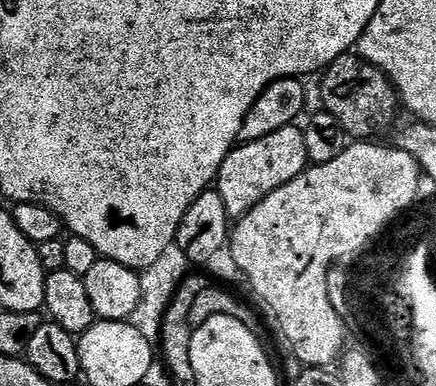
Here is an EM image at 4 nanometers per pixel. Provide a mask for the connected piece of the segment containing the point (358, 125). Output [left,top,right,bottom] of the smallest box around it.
[322,53,400,141]

